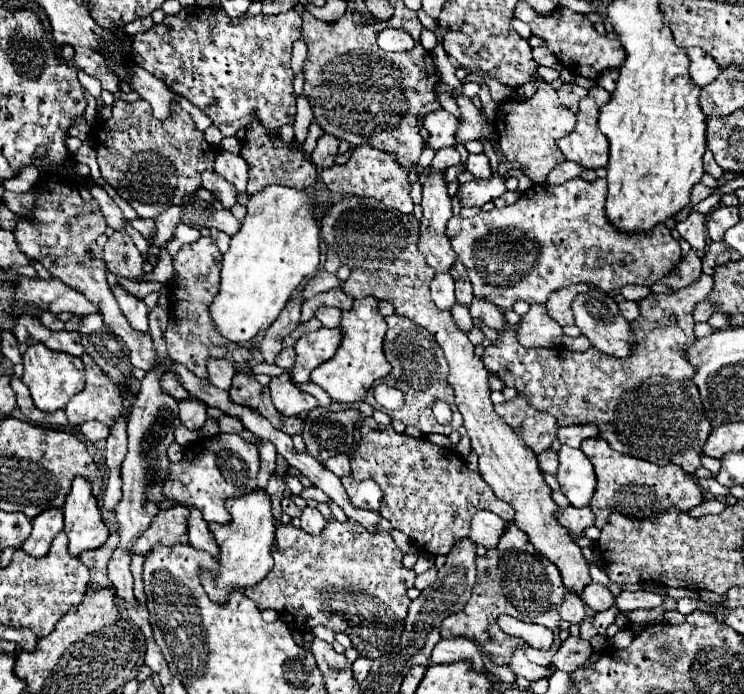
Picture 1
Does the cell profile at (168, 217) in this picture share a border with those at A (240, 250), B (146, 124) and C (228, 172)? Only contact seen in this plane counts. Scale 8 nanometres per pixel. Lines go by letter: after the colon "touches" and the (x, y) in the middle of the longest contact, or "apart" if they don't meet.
A: apart
B: touches (165, 210)
C: apart

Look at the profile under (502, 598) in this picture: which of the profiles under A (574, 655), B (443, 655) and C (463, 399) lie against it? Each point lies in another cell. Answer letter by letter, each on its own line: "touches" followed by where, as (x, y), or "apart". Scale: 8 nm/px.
A: touches (554, 654)
B: touches (457, 637)
C: touches (541, 553)

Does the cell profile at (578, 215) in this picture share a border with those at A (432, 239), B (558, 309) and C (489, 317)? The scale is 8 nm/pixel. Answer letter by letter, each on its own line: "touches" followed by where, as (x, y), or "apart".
A: touches (449, 238)
B: touches (567, 286)
C: touches (489, 301)

